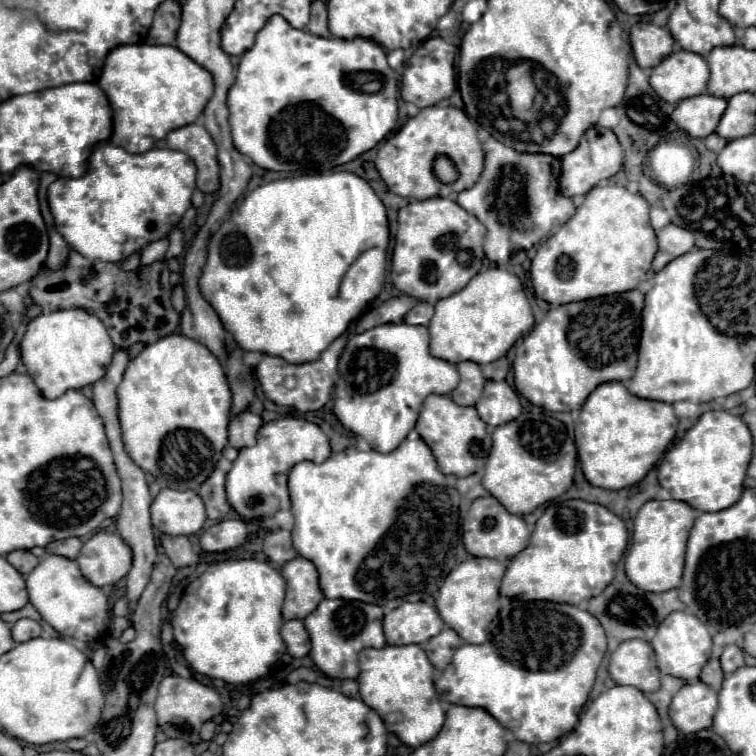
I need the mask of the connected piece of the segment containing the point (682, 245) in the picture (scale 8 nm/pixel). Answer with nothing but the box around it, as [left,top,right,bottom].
[652,223,694,271]

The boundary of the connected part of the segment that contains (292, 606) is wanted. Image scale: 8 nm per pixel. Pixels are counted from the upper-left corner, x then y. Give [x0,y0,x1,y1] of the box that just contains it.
[282,557,324,619]

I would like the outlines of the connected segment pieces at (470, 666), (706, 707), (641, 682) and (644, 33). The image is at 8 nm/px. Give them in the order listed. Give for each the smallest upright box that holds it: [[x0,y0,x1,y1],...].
[[436,599,606,743],[670,681,718,733],[608,639,660,693],[630,23,674,67]]

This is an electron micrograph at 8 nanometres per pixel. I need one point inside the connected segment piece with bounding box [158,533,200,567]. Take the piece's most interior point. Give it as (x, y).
(179, 550)

